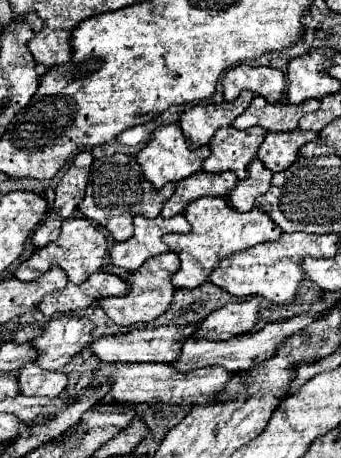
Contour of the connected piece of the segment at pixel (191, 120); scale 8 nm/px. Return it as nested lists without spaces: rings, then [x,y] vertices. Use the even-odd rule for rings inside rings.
[[[243,90],[243,92],[239,92],[235,102],[187,106],[181,120],[179,120],[179,126],[185,134],[189,148],[193,150],[193,148],[199,148],[203,144],[209,144],[211,136],[219,128],[231,126],[231,122],[249,108],[251,98],[253,98],[253,92]]]

